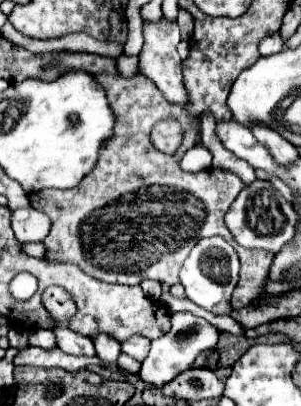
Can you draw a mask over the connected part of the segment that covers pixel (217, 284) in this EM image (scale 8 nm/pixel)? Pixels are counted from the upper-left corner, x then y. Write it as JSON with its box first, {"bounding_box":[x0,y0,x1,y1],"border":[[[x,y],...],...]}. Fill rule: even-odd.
{"bounding_box":[181,235,239,315],"border":[[[219,235],[201,239],[185,259],[181,267],[181,285],[185,287],[187,297],[207,311],[215,315],[229,315],[231,313],[231,293],[239,281],[239,257],[235,249]]]}

